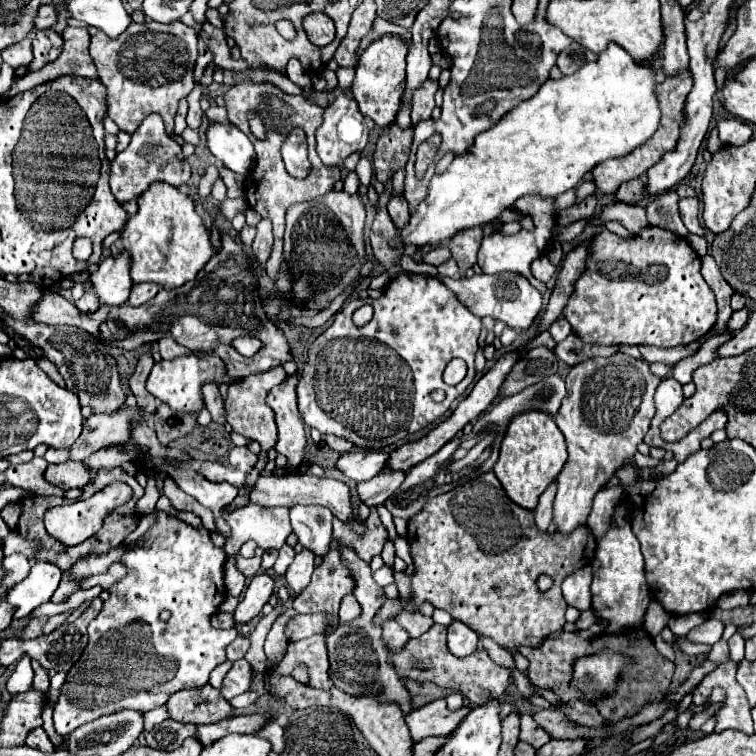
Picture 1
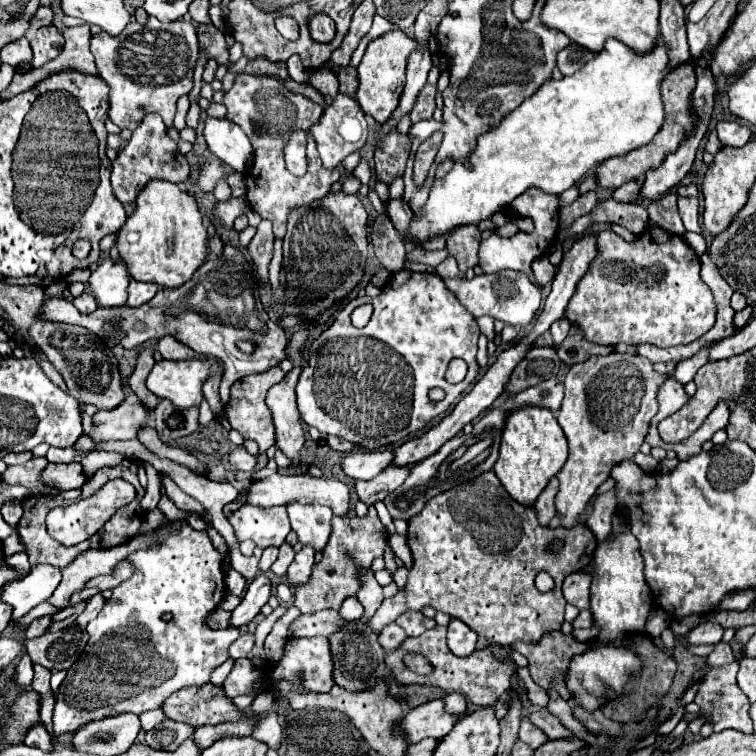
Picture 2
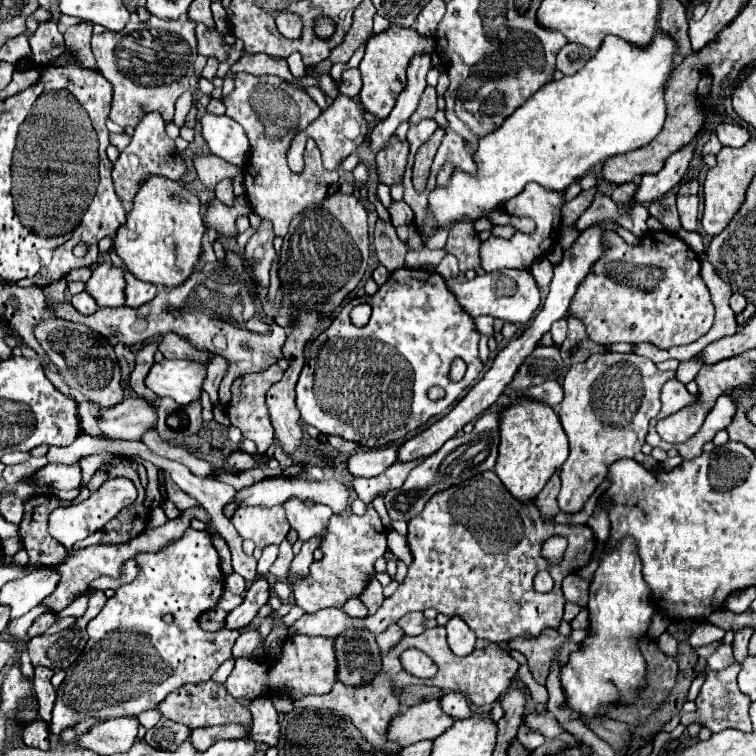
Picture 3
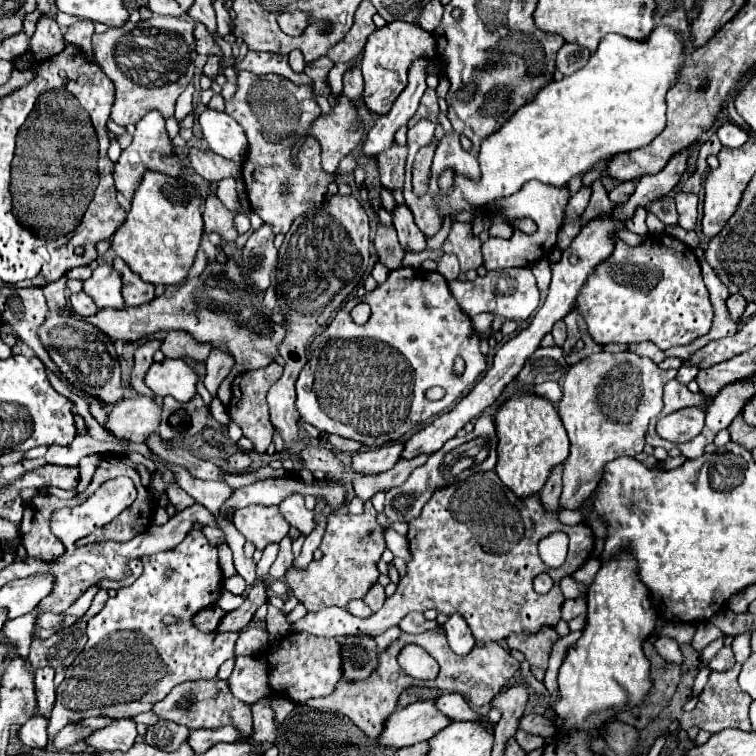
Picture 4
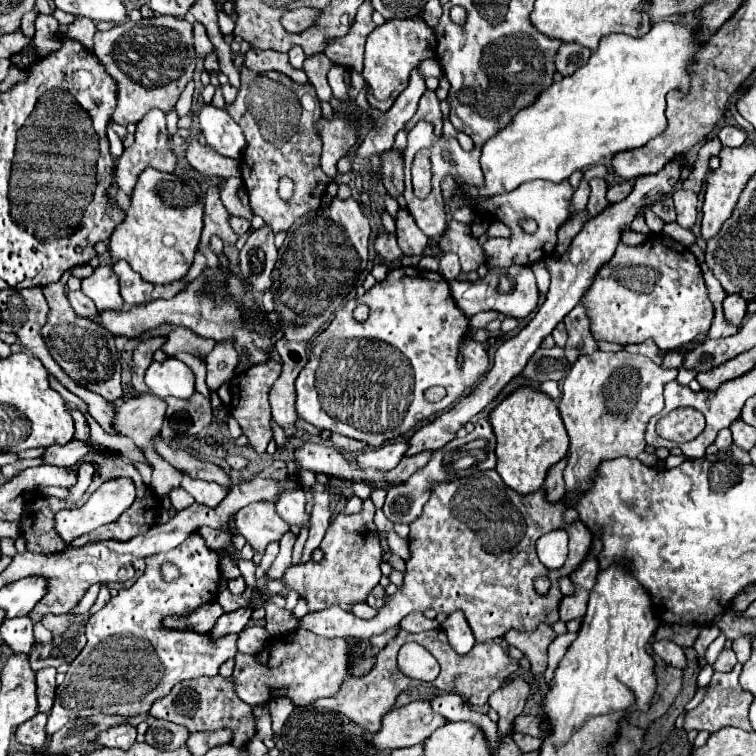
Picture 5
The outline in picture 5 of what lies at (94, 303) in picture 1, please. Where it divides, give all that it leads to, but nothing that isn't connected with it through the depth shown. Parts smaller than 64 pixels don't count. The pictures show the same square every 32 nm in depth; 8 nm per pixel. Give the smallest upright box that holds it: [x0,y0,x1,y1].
[68,292,98,316]

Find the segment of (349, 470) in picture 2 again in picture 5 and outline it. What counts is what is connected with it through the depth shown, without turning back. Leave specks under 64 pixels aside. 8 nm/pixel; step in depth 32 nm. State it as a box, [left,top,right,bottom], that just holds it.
[354,440,408,472]

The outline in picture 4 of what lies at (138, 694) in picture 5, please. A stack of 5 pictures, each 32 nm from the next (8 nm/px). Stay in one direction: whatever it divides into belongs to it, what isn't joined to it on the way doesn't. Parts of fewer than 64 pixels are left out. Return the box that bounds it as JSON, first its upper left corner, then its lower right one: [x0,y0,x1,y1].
[48,530,238,736]

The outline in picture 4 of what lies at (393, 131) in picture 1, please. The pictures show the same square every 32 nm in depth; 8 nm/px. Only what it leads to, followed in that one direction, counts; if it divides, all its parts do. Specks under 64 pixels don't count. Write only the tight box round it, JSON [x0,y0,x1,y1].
[376,142,408,190]

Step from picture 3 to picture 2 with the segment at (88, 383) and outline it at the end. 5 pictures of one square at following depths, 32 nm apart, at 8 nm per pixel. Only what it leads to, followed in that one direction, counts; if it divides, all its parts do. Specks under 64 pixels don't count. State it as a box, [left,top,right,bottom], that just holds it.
[28,322,124,410]

